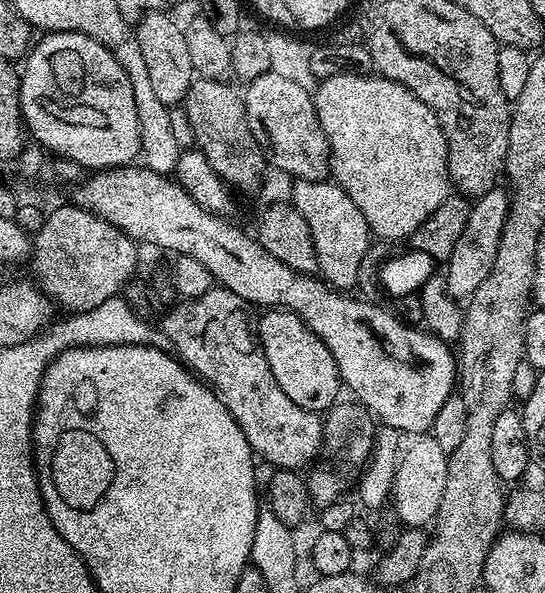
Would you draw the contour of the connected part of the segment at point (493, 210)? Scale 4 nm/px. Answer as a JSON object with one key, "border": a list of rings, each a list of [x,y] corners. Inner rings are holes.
{"border":[[[502,188],[490,190],[480,198],[474,199],[463,235],[460,236],[446,263],[448,266],[445,281],[447,292],[452,298],[456,300],[470,298],[473,292],[477,292],[477,288],[481,288],[485,276],[489,276],[489,271],[493,268],[493,259],[497,256],[497,244],[501,244],[501,232],[505,228],[510,203],[510,193]]]}

